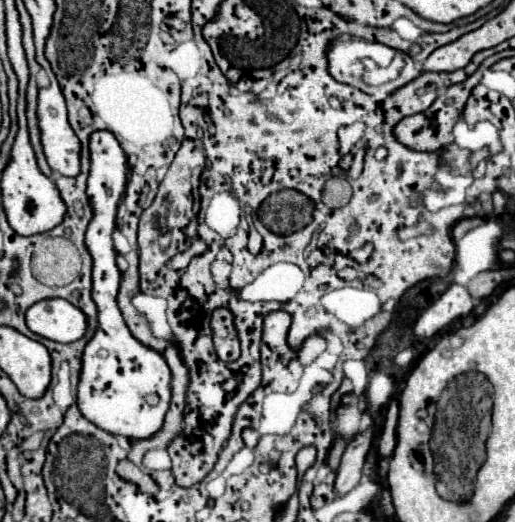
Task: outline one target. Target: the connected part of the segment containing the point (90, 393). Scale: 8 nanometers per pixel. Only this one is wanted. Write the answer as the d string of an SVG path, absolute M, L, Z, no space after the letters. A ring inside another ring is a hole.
M95 130L89 136L91 170L87 178L87 198L93 206L93 218L85 232L85 246L93 258L93 288L91 296L97 306L99 326L93 338L87 342L81 358L81 376L77 386L79 412L97 424L101 430L121 434L125 438L149 438L161 424L171 400L171 374L163 356L141 342L137 342L117 308L117 292L121 272L117 268L117 252L111 240L115 228L115 208L119 206L127 184L127 156L117 138L107 130ZM145 394L153 394L157 400L143 400Z

